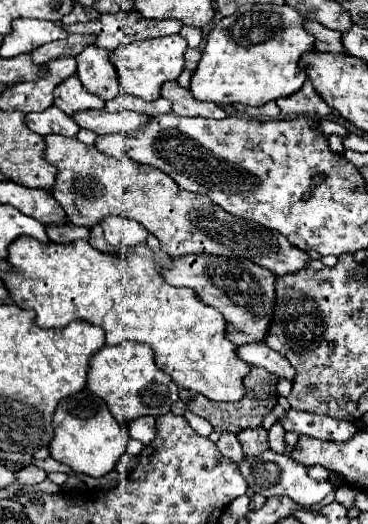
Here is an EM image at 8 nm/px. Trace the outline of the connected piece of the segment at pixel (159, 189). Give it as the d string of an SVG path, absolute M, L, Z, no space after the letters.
M63 135L45 137L43 157L59 171L51 195L59 201L67 213L67 219L75 225L93 227L107 215L123 215L139 221L149 233L153 233L159 239L161 249L171 257L189 253L239 257L255 261L275 275L301 271L309 261L309 255L295 249L295 245L291 245L281 233L271 233L261 225L243 221L219 209L219 205L211 199L179 189L175 181L159 169L139 165L127 157L115 161L99 153L93 145L85 145L77 141L77 137Z

